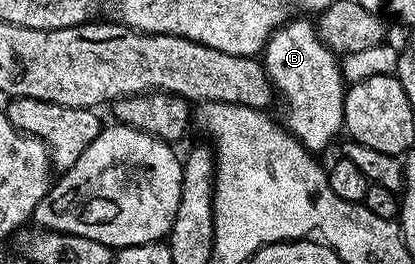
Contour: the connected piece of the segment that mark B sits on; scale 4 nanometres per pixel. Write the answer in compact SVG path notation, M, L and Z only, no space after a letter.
M287 20L285 24L274 30L266 42L264 50L264 68L266 76L270 78L271 85L286 100L285 128L298 140L311 154L318 155L321 149L326 149L334 141L334 136L343 132L344 126L344 99L347 86L344 84L342 67L339 58L327 45L318 38L315 22Z

